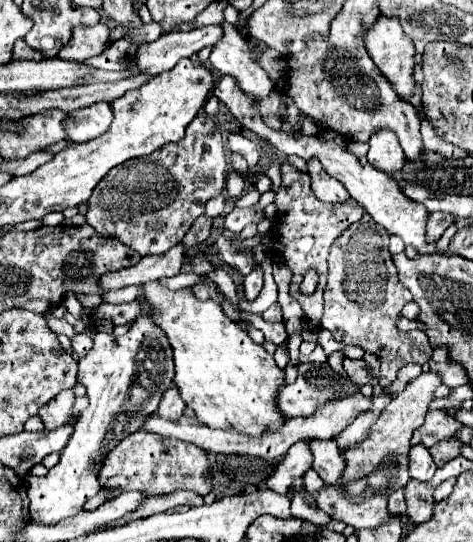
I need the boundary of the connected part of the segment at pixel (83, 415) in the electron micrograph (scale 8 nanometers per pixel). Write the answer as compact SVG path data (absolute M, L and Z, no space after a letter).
M144 312L120 338L96 334L92 350L78 360L78 378L88 390L90 406L80 412L74 432L60 452L60 462L44 478L26 478L30 516L38 524L54 524L82 512L84 502L100 492L98 470L102 470L106 454L128 436L126 430L138 430L144 418L154 414L164 390L174 380L170 342L162 328L154 326L150 312Z

